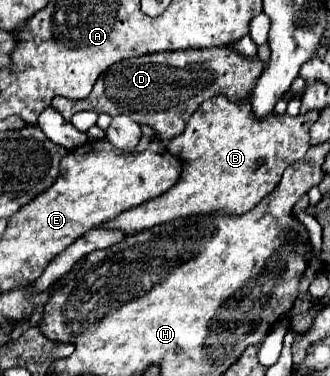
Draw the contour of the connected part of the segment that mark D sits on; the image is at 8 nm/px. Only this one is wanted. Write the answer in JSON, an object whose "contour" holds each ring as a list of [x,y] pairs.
{"contour":[[[228,46],[210,50],[174,50],[146,54],[142,58],[128,58],[126,62],[110,66],[110,70],[98,78],[88,98],[54,98],[50,106],[54,106],[66,120],[70,120],[80,110],[94,110],[98,114],[104,112],[112,118],[126,114],[140,126],[154,128],[156,138],[166,144],[170,138],[178,136],[184,130],[188,118],[204,100],[222,94],[232,102],[242,102],[254,90],[262,70],[264,62],[258,56],[246,58]]]}

